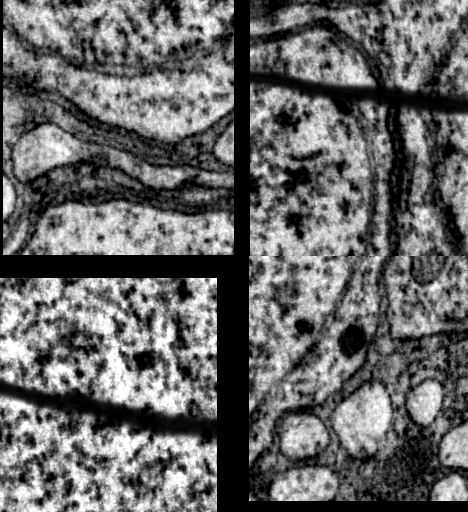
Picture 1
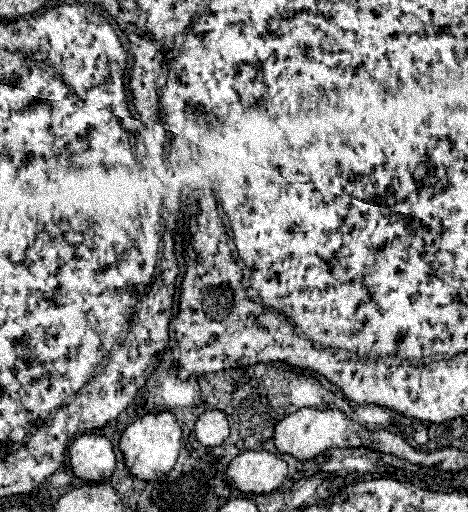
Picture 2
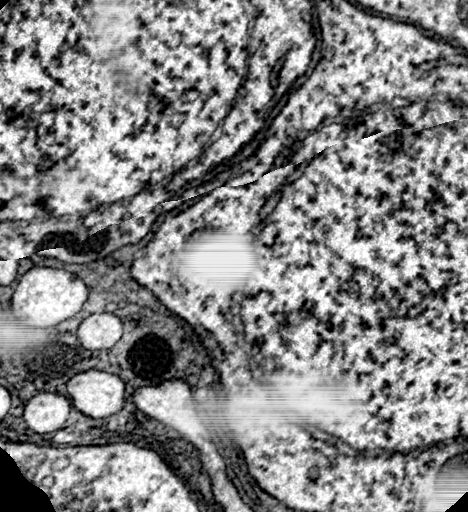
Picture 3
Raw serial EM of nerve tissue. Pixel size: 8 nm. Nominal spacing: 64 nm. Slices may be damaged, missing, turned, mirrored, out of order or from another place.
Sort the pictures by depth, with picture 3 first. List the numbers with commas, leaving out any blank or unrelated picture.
3, 1, 2

